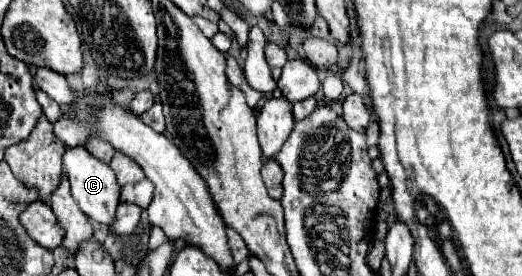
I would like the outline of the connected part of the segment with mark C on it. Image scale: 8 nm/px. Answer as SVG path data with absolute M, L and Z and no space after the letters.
M68 147L62 161L64 161L64 171L70 179L72 197L78 203L78 207L90 219L110 227L114 223L114 213L116 213L116 205L118 205L118 191L120 191L120 185L114 177L114 171L110 169L110 165L92 157L84 147Z

